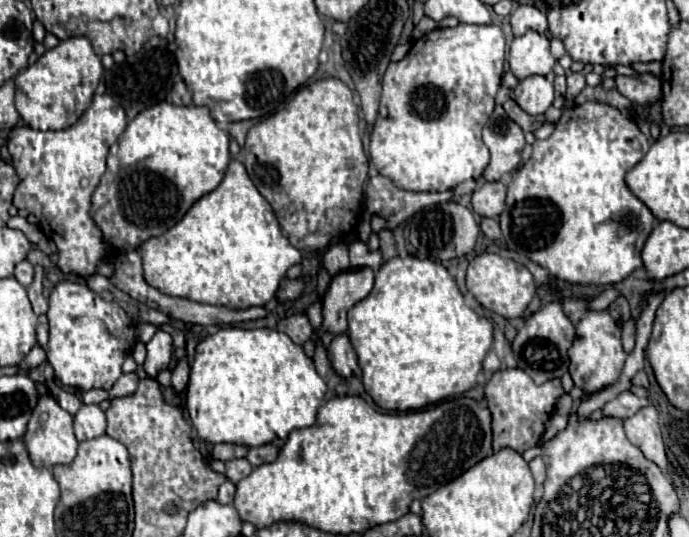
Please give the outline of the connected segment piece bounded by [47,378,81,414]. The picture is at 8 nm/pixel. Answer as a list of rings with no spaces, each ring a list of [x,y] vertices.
[[[49,378],[49,380],[47,380],[47,386],[49,386],[51,396],[61,404],[61,408],[65,408],[69,414],[75,414],[75,412],[79,410],[81,400],[79,400],[73,392],[67,392],[67,390],[63,390],[61,386],[57,386],[53,378]]]

